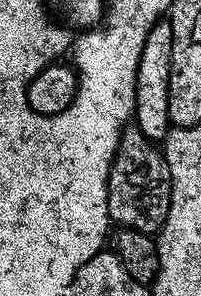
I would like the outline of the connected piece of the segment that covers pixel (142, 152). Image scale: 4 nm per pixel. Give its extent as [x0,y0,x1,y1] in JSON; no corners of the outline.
[107,125,171,236]

